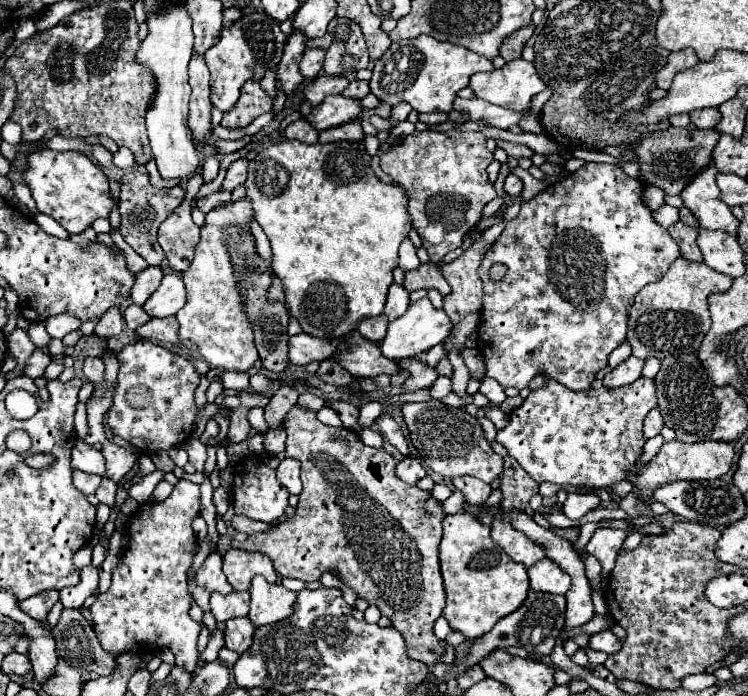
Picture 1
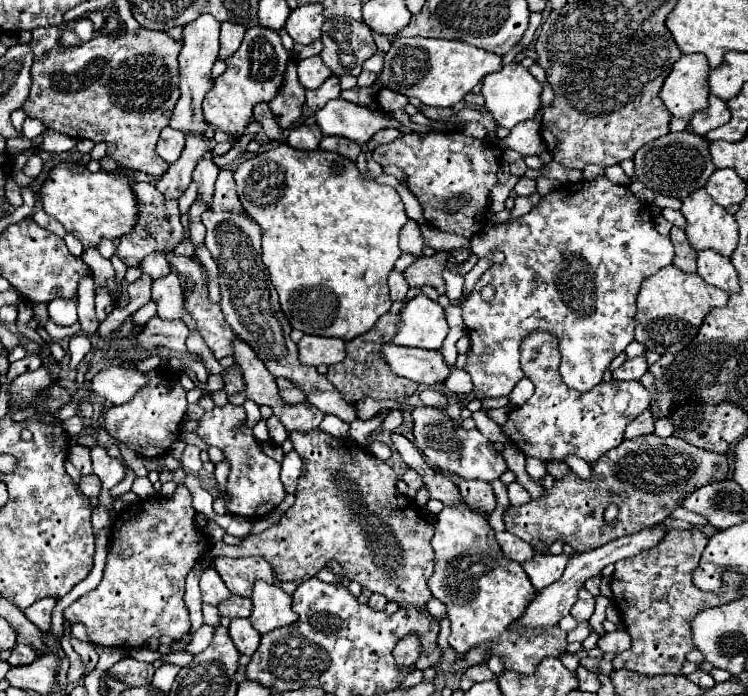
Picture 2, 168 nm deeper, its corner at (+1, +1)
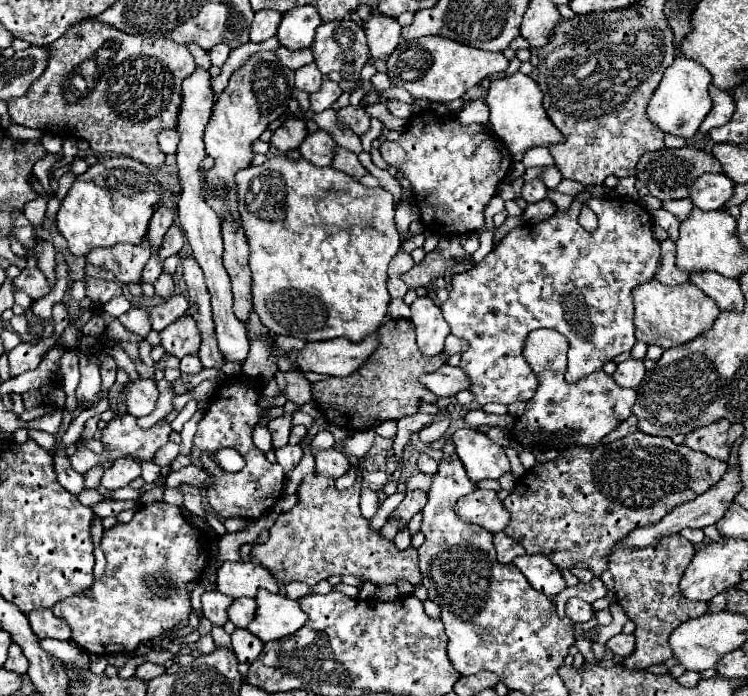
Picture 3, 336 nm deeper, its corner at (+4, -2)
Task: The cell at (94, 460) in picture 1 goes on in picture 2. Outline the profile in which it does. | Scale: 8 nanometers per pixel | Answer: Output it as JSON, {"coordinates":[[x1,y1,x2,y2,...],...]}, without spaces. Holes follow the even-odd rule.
{"coordinates":[[94,445,90,449,90,457,92,457,92,469,100,477,100,481,102,481,99,501,109,512,113,512,114,499,110,495,110,489,124,479,124,463,114,459,114,457,110,457,106,453,106,449,102,449,98,445]]}

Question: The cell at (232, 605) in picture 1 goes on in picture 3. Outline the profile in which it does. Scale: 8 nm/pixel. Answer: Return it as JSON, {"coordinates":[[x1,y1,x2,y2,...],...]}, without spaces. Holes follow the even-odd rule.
{"coordinates":[[237,598,229,608,229,620,237,628,247,628,247,624,255,618,255,610,257,610,255,598]]}

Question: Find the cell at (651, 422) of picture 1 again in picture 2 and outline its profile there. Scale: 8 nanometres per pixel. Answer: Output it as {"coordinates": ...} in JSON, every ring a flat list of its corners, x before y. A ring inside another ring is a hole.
{"coordinates":[[646,409,646,413,636,417,632,421,632,425,626,427,626,439,640,437,640,435,650,435,650,433,654,433,654,419,652,419,650,409]]}

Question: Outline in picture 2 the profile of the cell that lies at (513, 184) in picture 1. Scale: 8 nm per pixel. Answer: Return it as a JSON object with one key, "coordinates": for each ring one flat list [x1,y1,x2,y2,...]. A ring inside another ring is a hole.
{"coordinates":[[520,177,518,183,514,185,516,195,532,195,536,191,536,181,530,177]]}

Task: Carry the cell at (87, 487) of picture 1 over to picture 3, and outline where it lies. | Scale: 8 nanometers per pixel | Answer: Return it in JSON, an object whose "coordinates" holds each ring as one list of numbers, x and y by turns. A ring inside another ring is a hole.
{"coordinates":[[123,414,123,416,119,416,119,418,113,418,113,420,107,424,107,428,103,430,101,442,107,446,107,452,105,452,105,454,95,454,95,452,89,452,87,448,81,446,81,448,77,450,77,454,71,456,71,464,73,464,73,468,75,468,79,474,85,474,91,470,91,468,95,468,95,466,109,468,117,458,125,458,127,456,133,458,133,456,135,456,135,458,141,458,141,460,151,460,153,454,155,454,161,446,167,444,169,434,171,434,169,424,159,422,159,424,155,424,153,428,143,430,143,428,137,426,137,420,135,420,131,414]]}

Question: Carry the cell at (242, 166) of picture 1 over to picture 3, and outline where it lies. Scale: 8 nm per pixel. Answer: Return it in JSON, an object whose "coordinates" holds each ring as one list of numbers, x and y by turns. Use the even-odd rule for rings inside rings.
{"coordinates":[[223,222,223,266,233,284,233,312,239,322,247,324,251,314,251,270,247,266,249,248,245,242,243,228,233,222]]}

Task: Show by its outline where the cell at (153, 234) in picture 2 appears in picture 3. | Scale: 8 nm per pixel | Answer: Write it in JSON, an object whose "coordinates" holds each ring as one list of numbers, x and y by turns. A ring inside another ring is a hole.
{"coordinates":[[145,238,143,244,139,246,117,244,115,248,109,250,97,248,87,256,87,262,111,270,121,284,131,284,131,282,141,282,141,270,149,260,149,256,151,256,151,246,147,244]]}

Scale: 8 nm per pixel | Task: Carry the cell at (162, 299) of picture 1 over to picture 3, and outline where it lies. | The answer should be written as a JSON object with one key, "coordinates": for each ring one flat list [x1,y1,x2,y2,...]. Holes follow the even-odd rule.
{"coordinates":[[165,272,153,282,153,286,155,286,155,294,157,294,159,298,163,298,163,300,175,294,175,282,173,282,173,278,171,278,169,274,165,274]]}

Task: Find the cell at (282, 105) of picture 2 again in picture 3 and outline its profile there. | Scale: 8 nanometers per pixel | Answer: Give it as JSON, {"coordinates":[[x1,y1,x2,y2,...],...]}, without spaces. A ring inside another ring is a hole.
{"coordinates":[[289,118,283,122,283,126,279,126,271,138,271,144,281,150,297,150,301,146,301,142,305,140,307,130,305,130,305,122,299,118]]}

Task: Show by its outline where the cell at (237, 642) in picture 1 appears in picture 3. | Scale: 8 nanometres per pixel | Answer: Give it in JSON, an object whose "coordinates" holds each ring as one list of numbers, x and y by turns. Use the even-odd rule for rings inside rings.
{"coordinates":[[237,628,231,634,231,640,233,640,233,652,237,660,245,664,251,664,263,650,263,642,257,636,251,636,247,630,241,630,241,628]]}

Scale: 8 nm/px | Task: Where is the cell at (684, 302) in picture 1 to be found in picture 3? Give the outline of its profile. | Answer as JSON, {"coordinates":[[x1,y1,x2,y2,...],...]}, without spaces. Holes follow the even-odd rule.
{"coordinates":[[649,280,633,290,633,322,635,322,635,336,645,344,655,344,667,350,675,344,685,344,709,330,719,316,715,302,705,296,693,282,685,282,679,286,665,286,657,284,657,280]]}

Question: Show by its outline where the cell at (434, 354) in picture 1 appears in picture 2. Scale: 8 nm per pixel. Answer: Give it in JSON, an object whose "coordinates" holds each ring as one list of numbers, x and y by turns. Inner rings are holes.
{"coordinates":[[382,345,382,355,388,367,398,375,424,385,436,385,446,381,450,367,444,361,442,351,410,349,398,345]]}

